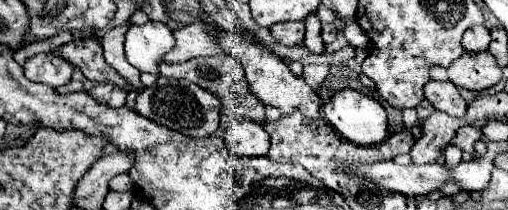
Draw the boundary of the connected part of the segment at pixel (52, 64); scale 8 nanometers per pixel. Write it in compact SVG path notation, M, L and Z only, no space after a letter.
M36 54L24 62L24 74L32 82L48 84L52 88L58 88L66 82L70 82L74 72L74 66L70 66L66 60L62 60L56 54Z

